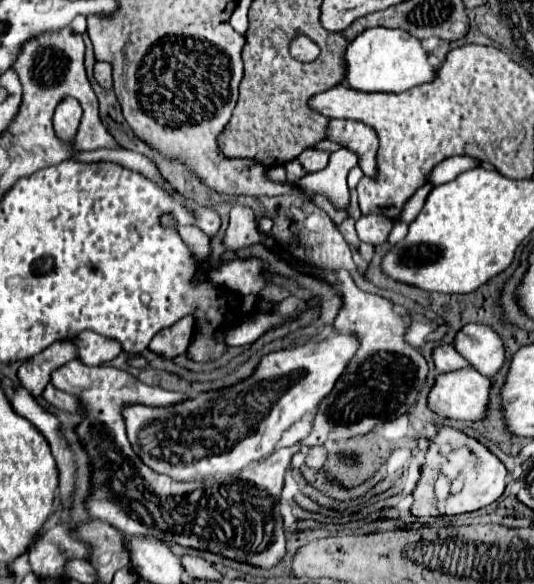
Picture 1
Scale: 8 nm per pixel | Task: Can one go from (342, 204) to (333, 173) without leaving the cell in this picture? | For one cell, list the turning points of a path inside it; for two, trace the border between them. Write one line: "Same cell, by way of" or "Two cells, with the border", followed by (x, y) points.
Same cell, by way of (337, 188)

